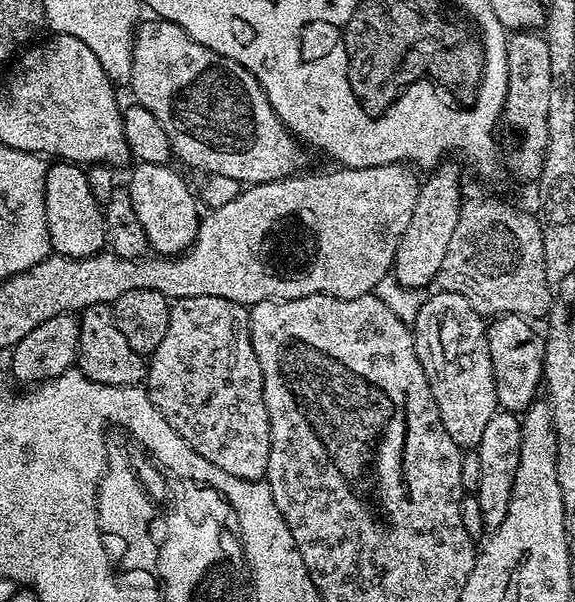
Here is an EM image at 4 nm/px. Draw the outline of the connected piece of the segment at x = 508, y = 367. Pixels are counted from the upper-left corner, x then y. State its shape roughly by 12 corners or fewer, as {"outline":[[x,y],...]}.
{"outline":[[520,314],[488,323],[497,405],[538,401],[545,340]]}

